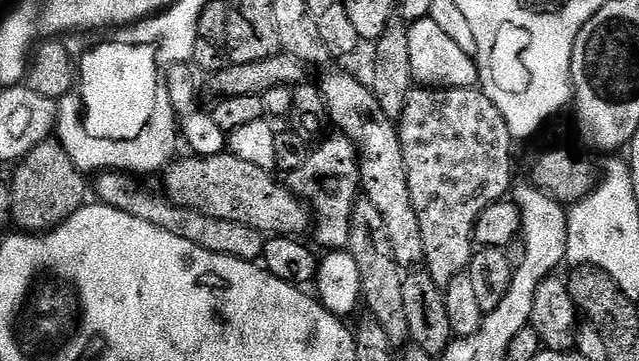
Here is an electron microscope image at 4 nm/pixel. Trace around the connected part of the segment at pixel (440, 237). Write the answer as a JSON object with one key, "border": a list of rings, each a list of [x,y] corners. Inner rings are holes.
{"border":[[[477,87],[446,90],[413,88],[399,118],[398,133],[404,147],[411,201],[423,231],[423,265],[431,279],[435,279],[437,286],[444,291],[453,279],[468,270],[472,262],[475,252],[473,232],[479,215],[483,215],[491,203],[502,200],[512,188],[515,141],[497,105]]]}

